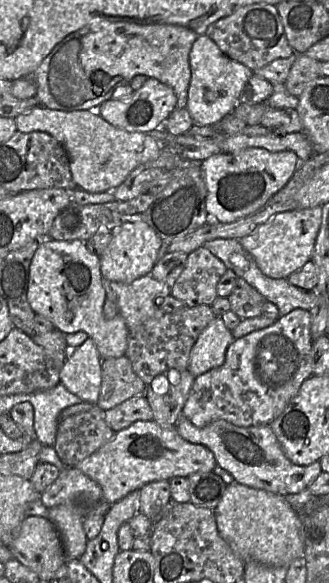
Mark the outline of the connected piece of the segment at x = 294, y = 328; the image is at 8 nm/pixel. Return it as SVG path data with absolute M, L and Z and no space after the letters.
M297 308L279 317L272 325L235 339L226 351L222 366L194 378L182 417L196 427L205 427L215 420L225 420L239 427L269 425L297 395L302 383L312 375L311 314L308 310Z

